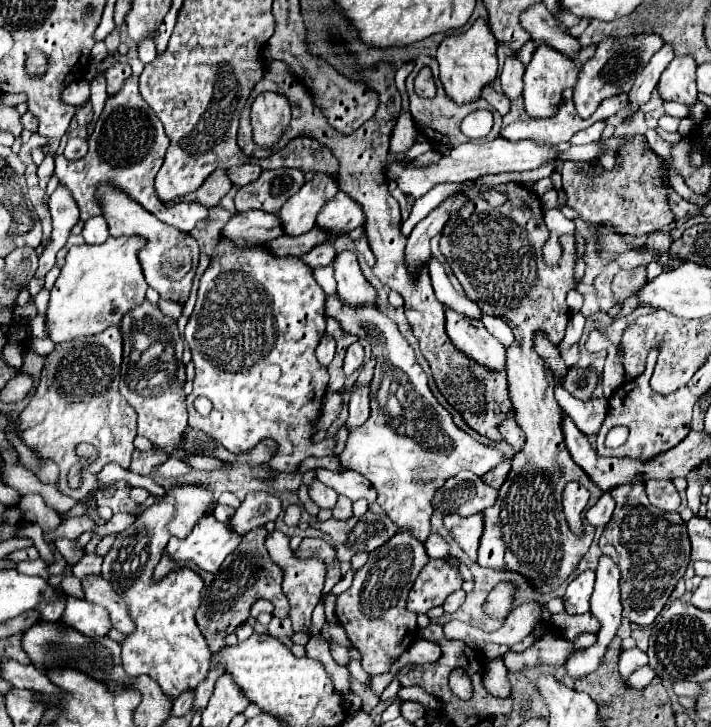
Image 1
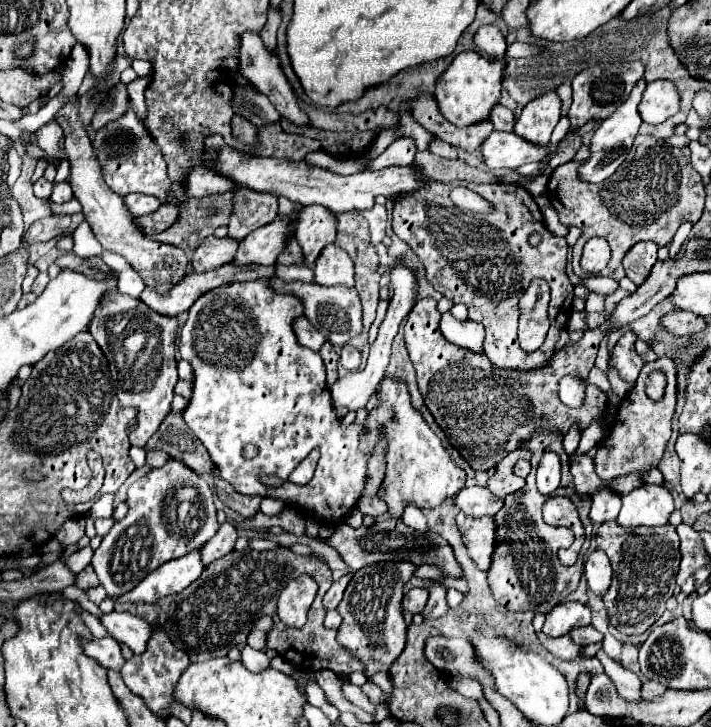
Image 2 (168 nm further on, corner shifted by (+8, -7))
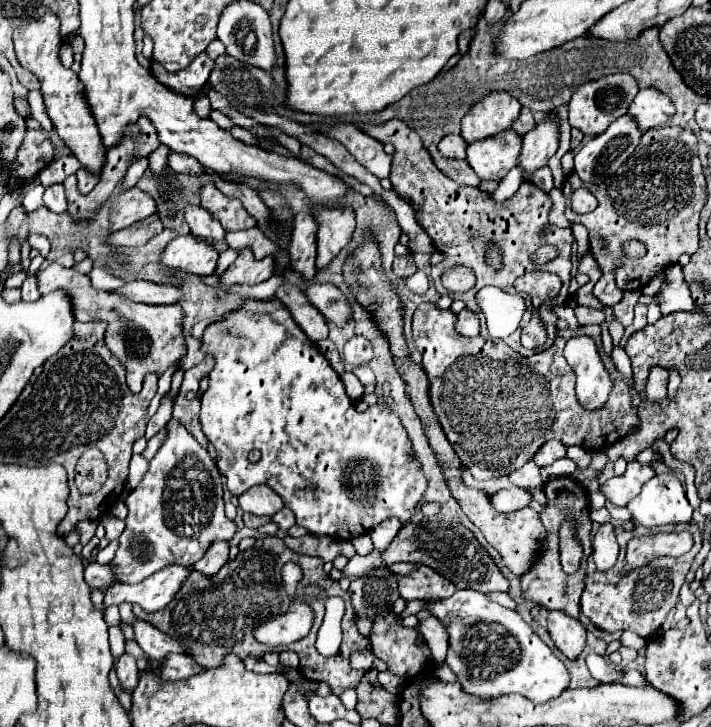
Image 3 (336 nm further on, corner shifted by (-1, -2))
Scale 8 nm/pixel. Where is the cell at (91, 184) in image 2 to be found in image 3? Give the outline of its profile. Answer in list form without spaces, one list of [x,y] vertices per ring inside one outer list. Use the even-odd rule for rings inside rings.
[[[46,12],[42,18],[28,22],[26,28],[14,30],[14,46],[20,64],[40,80],[40,92],[44,98],[46,114],[50,116],[58,136],[66,142],[66,146],[84,164],[86,170],[98,174],[102,170],[106,150],[102,150],[102,140],[98,138],[98,126],[94,126],[94,118],[90,110],[86,110],[82,94],[78,94],[78,74],[74,74],[70,68],[64,68],[60,62],[60,44],[62,44],[60,20],[54,12]]]

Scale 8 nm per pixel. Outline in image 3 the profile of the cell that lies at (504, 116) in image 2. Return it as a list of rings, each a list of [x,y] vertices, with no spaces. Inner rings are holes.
[[[522,108],[520,118],[518,118],[518,122],[514,122],[512,130],[514,130],[518,136],[524,136],[524,134],[530,132],[534,126],[536,126],[536,122],[534,122],[534,118],[532,118],[532,112],[526,110],[526,108]]]

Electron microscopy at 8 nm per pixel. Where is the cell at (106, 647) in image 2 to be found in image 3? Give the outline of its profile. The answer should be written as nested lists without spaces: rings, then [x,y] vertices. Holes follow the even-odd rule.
[[[124,654],[120,662],[116,664],[116,672],[120,678],[120,686],[124,692],[132,692],[138,686],[138,668],[136,668],[136,658],[132,654]]]

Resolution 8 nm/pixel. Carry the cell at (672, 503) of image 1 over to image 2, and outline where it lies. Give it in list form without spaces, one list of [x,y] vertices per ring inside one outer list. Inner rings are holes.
[[[641,485],[623,497],[623,507],[617,521],[625,527],[635,525],[665,525],[673,513],[673,497],[661,485]]]

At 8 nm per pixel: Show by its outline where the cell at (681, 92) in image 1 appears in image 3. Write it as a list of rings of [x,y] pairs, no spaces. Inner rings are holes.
[[[654,88],[640,90],[632,104],[628,106],[628,114],[636,120],[642,132],[666,124],[674,116],[674,104],[666,94]]]

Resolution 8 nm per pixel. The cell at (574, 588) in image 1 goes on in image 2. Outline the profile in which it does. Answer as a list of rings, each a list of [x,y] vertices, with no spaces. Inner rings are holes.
[[[561,601],[557,607],[553,607],[551,613],[547,613],[547,621],[543,625],[543,633],[549,637],[561,637],[567,635],[575,625],[589,625],[591,623],[591,611],[581,601]]]

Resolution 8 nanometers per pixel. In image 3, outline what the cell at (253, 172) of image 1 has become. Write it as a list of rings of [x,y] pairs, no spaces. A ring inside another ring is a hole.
[[[170,152],[168,154],[168,168],[172,168],[172,172],[176,174],[188,174],[188,176],[198,176],[202,178],[202,166],[196,158],[190,158],[188,154],[178,154],[178,152]]]

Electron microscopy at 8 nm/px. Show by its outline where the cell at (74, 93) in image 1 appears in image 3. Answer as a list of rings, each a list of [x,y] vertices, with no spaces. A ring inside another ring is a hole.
[[[56,184],[46,188],[44,192],[44,206],[56,214],[66,212],[66,194],[64,194],[64,186]]]

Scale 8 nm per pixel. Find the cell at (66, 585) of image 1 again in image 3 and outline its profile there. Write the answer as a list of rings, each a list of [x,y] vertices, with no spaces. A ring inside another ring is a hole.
[[[166,566],[158,574],[152,574],[150,578],[138,582],[138,584],[114,584],[104,594],[104,606],[112,604],[138,604],[146,612],[160,610],[162,606],[170,604],[174,594],[178,592],[178,586],[182,580],[186,580],[186,574],[190,574],[192,568],[184,566]]]

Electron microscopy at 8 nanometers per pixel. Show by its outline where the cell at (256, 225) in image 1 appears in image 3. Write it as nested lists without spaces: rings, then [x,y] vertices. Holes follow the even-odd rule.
[[[190,234],[174,238],[160,256],[160,264],[164,268],[196,274],[196,276],[214,274],[216,260],[218,260],[218,254],[214,254],[210,246],[202,246],[198,238],[190,238]]]

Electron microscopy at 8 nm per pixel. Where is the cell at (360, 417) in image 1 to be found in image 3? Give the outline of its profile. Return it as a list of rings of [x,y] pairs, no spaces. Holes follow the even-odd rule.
[[[346,372],[346,374],[342,376],[342,382],[344,382],[344,386],[346,386],[346,394],[348,394],[352,400],[356,400],[358,396],[364,394],[364,384],[362,384],[352,372]]]

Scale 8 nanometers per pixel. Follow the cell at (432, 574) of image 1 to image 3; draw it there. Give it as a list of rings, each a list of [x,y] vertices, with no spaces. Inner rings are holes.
[[[420,564],[414,572],[398,578],[398,592],[404,600],[430,600],[448,598],[456,592],[456,588],[436,570]]]

